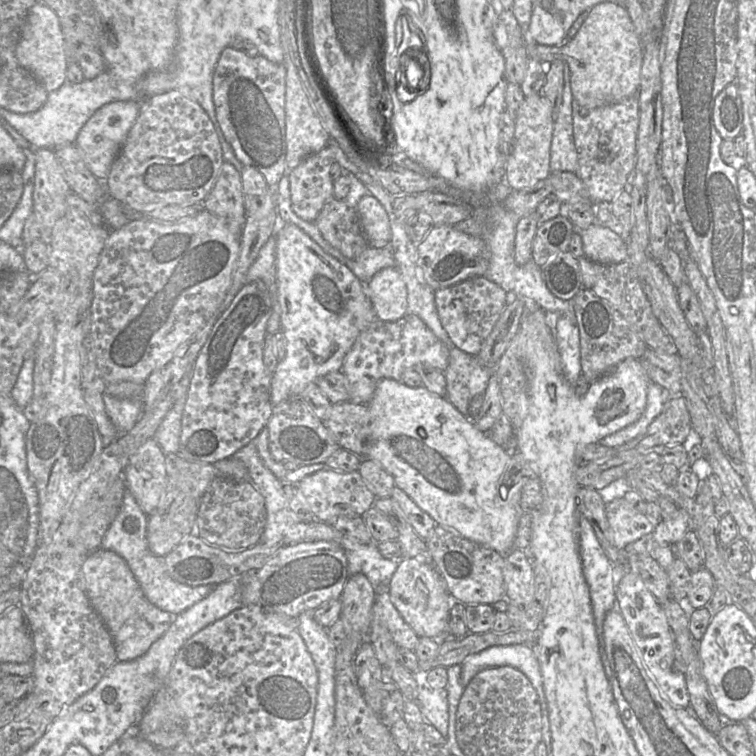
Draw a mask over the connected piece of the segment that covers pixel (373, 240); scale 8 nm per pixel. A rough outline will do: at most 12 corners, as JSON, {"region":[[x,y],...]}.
{"region":[[367,194],[356,209],[369,246],[389,247],[389,218]]}

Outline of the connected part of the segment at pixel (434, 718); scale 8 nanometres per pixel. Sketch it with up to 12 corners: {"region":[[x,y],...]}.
{"region":[[419,686],[417,703],[425,721],[447,737],[446,688]]}

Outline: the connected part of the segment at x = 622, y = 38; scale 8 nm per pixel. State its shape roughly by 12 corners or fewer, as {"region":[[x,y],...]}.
{"region":[[623,4],[592,7],[562,58],[587,108],[638,94],[643,43]]}

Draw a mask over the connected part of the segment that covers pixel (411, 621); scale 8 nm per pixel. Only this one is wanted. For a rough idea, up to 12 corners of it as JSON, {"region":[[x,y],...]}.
{"region":[[402,558],[392,603],[418,637],[448,632],[453,603],[439,571]]}

